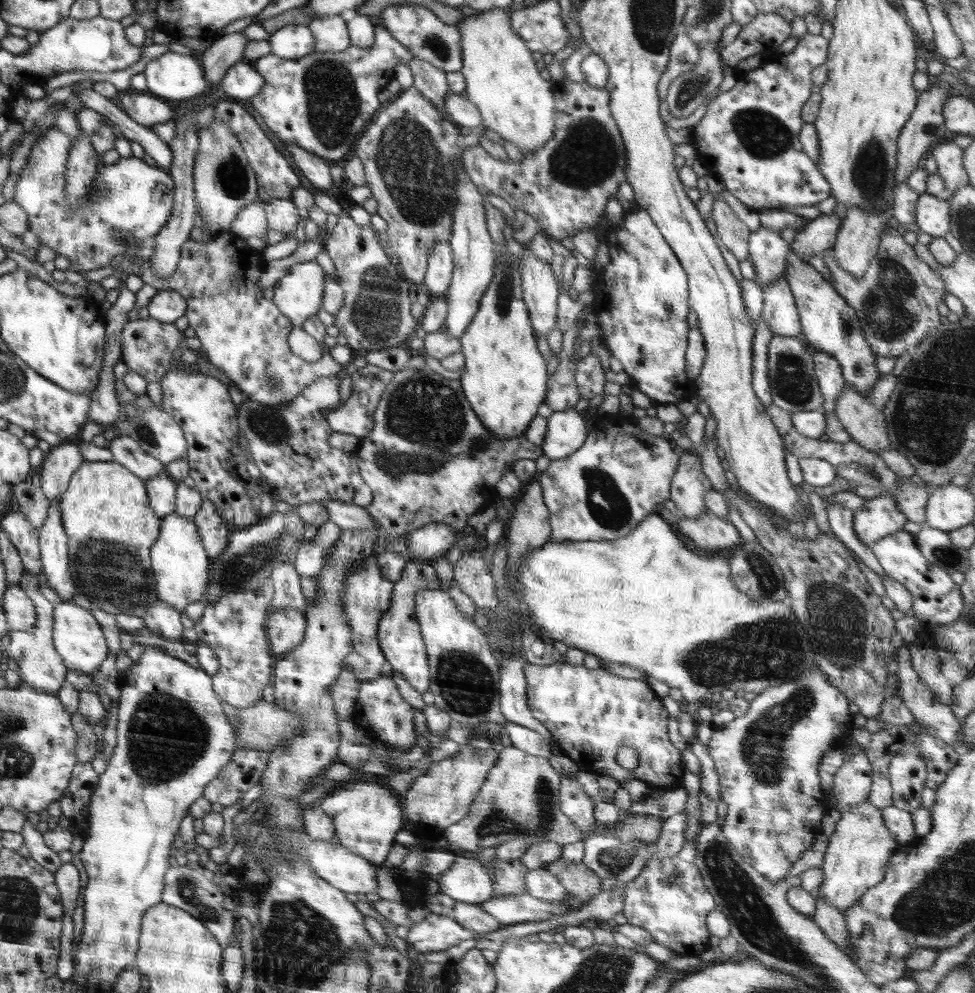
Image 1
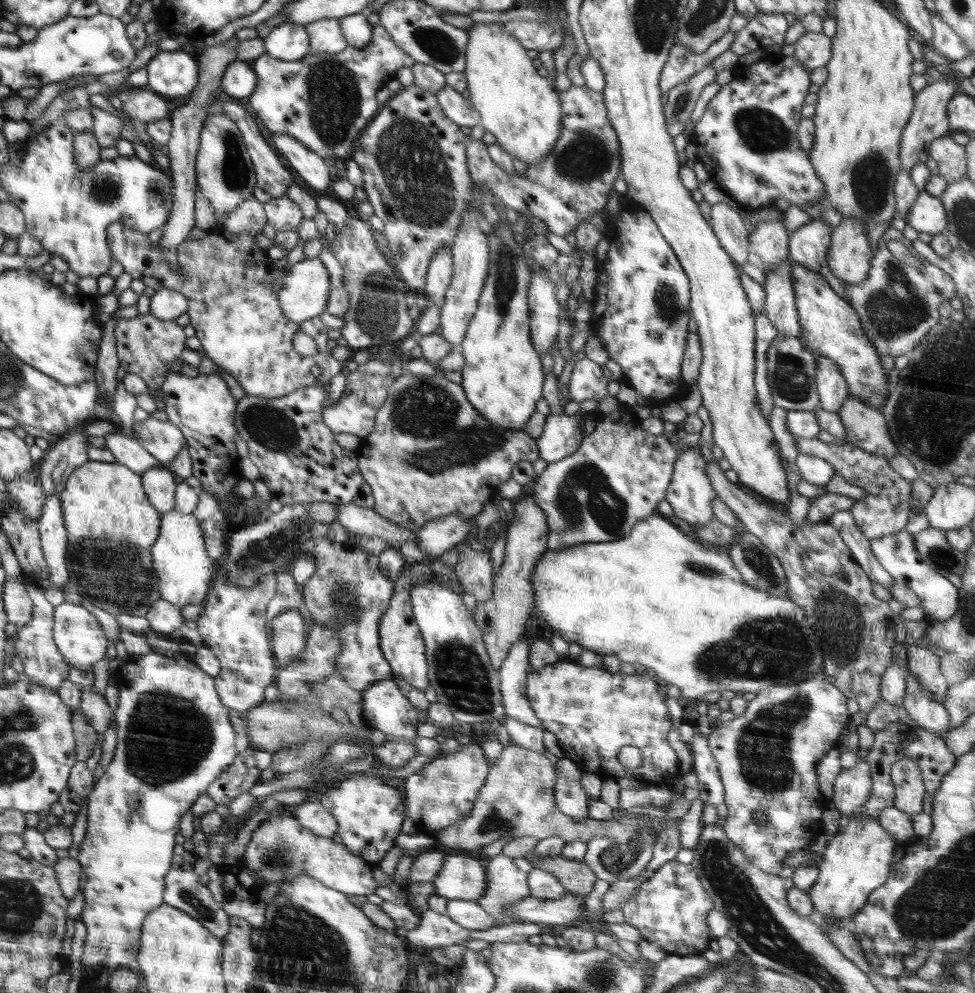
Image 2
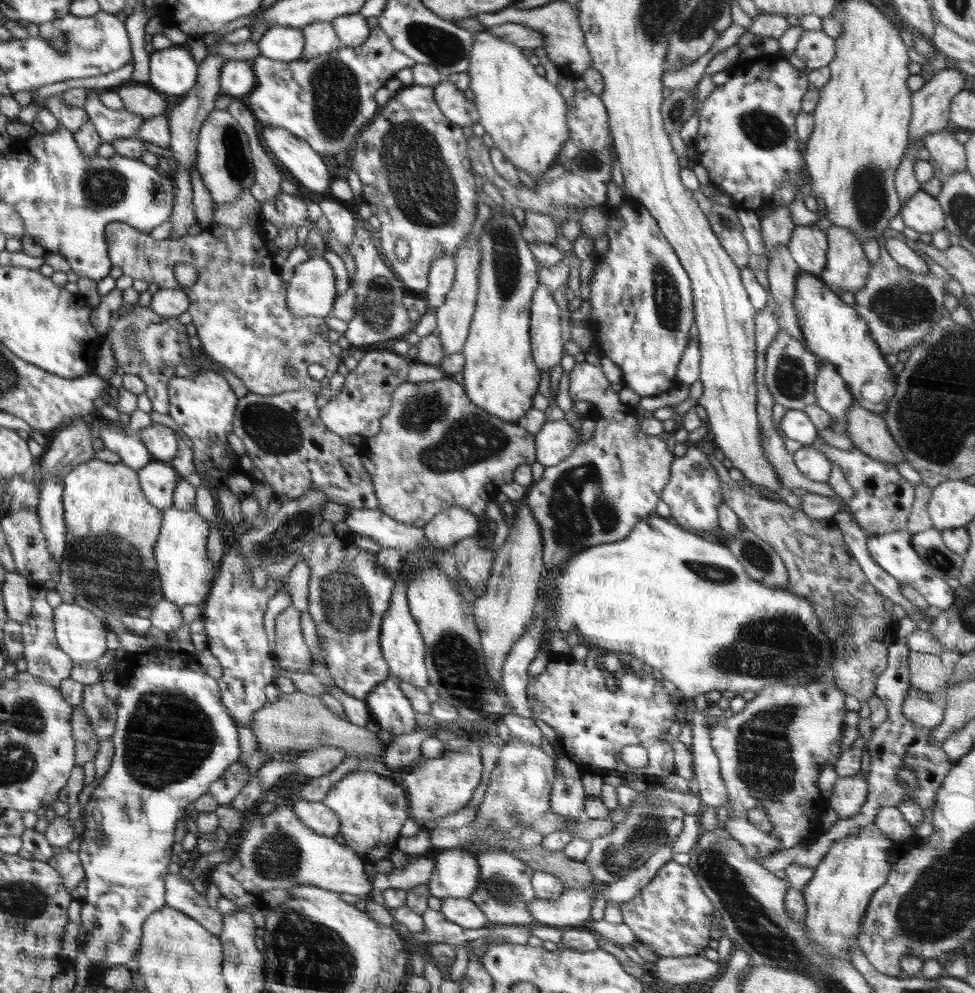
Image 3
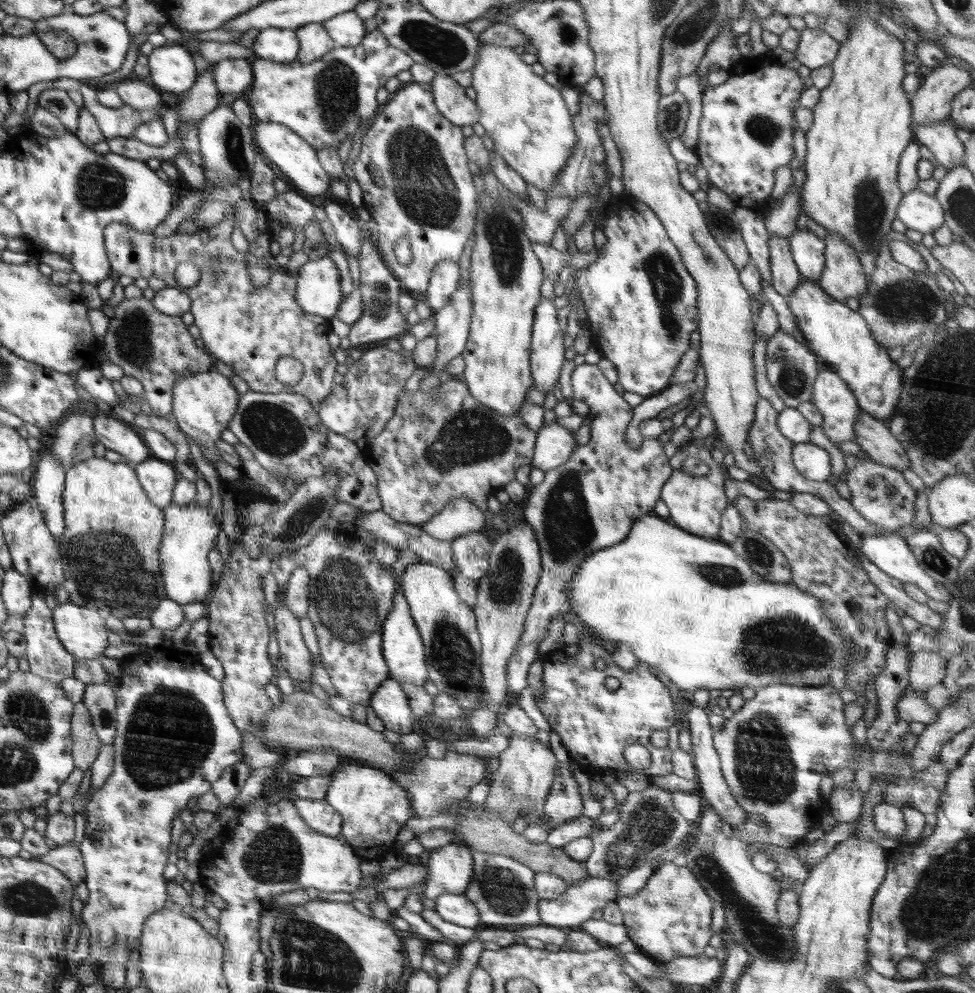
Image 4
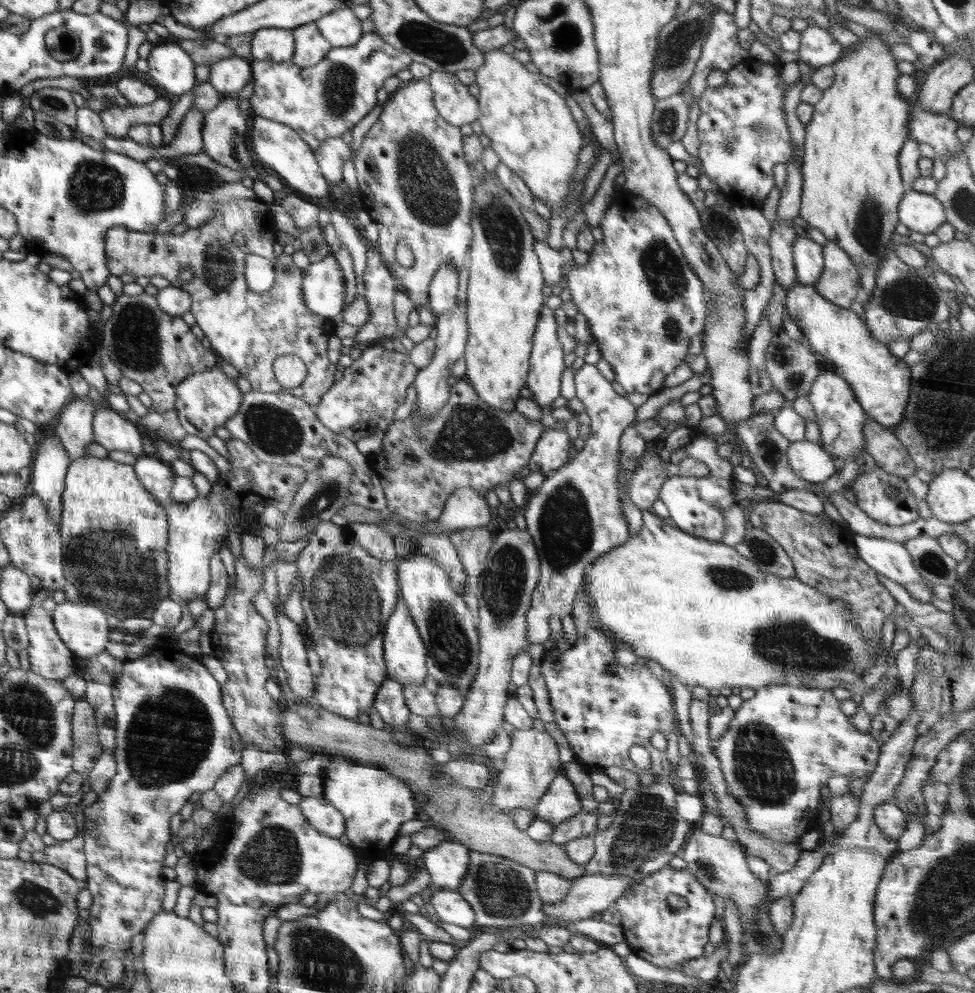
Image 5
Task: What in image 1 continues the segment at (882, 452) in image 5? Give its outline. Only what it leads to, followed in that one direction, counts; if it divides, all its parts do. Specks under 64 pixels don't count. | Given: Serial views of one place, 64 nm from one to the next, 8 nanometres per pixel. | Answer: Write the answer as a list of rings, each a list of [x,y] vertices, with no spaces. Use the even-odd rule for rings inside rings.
[[[847,385],[840,393],[833,414],[850,433],[851,440],[870,452],[880,452],[891,448],[887,433],[885,416],[870,401],[868,396],[862,396],[853,386]]]

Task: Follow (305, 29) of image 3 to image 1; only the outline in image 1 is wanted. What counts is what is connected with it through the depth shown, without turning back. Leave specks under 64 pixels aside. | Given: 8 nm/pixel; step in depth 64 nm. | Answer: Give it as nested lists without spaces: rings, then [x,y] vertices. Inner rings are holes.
[[[341,15],[312,19],[307,27],[312,31],[318,52],[340,52],[351,45],[347,21]]]

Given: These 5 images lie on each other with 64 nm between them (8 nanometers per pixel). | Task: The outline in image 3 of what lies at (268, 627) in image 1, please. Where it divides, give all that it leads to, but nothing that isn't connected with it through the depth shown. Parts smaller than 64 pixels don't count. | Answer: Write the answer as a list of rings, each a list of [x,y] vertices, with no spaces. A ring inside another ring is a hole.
[[[290,606],[276,618],[275,625],[274,656],[277,667],[309,672],[311,652],[304,642],[301,613]]]

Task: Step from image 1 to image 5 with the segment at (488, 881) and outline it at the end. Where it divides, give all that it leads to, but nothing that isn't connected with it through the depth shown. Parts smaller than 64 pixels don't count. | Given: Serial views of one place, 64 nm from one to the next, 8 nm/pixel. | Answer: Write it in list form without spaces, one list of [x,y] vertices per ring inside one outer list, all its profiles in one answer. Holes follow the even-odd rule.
[[[451,838],[424,852],[424,872],[431,874],[431,883],[422,891],[422,898],[431,898],[435,890],[457,890],[468,872],[470,849]]]

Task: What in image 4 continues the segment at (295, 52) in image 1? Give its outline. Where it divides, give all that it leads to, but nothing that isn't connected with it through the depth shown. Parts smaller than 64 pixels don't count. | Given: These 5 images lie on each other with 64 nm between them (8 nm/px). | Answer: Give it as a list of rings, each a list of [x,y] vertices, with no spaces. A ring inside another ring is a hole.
[[[292,28],[260,29],[252,47],[254,57],[274,62],[294,61],[300,50],[296,31]]]

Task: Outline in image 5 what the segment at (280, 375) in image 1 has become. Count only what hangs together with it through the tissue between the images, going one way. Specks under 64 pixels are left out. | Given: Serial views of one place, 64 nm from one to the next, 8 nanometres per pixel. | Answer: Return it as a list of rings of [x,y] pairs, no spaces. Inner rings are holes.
[[[245,198],[226,199],[214,205],[214,218],[198,228],[188,228],[182,235],[172,233],[140,232],[124,226],[113,227],[107,233],[106,261],[108,270],[114,276],[131,274],[136,277],[151,278],[159,274],[166,278],[170,285],[185,290],[192,299],[189,310],[198,326],[203,330],[205,337],[210,340],[210,350],[217,356],[219,363],[228,363],[241,372],[241,376],[248,379],[252,390],[260,392],[278,392],[281,384],[276,380],[273,364],[279,357],[286,355],[298,356],[307,366],[307,375],[304,382],[296,388],[287,388],[285,391],[296,398],[305,400],[312,407],[316,406],[322,396],[335,383],[334,373],[338,369],[336,364],[328,359],[329,338],[335,335],[336,320],[329,319],[312,312],[302,298],[303,270],[295,264],[284,265],[278,260],[277,242],[278,230],[275,227],[274,216],[265,201]],[[240,232],[244,236],[244,244],[236,245],[234,237]],[[254,254],[267,258],[275,272],[274,284],[266,292],[254,292],[249,289],[245,279],[245,258]],[[183,266],[190,266],[193,277],[183,283],[180,280],[180,271]]]

